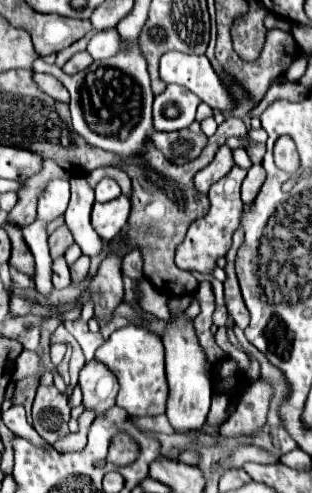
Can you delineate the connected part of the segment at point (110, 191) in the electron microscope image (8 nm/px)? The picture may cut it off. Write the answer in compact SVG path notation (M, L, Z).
M102 178L98 184L96 184L96 200L98 202L110 202L114 198L118 198L120 192L120 186L112 180L112 178Z

